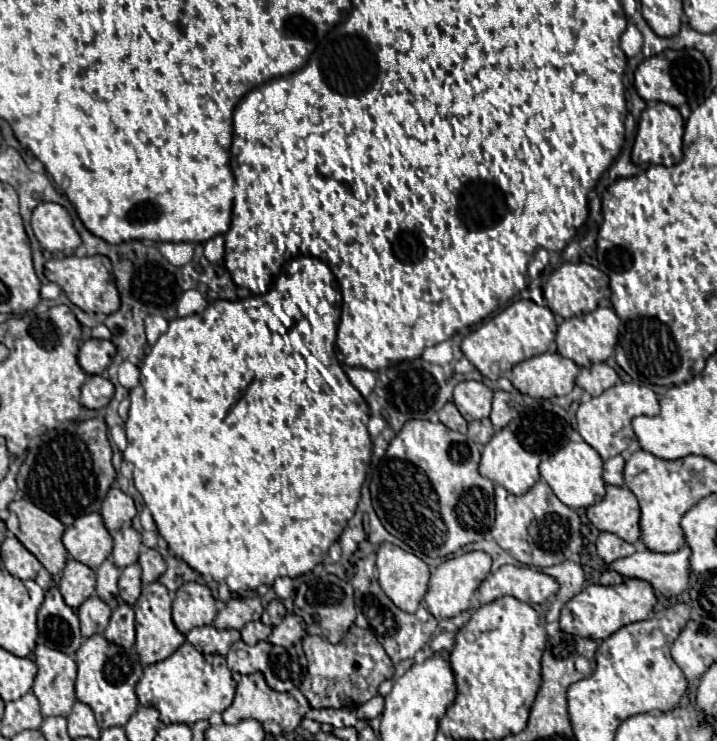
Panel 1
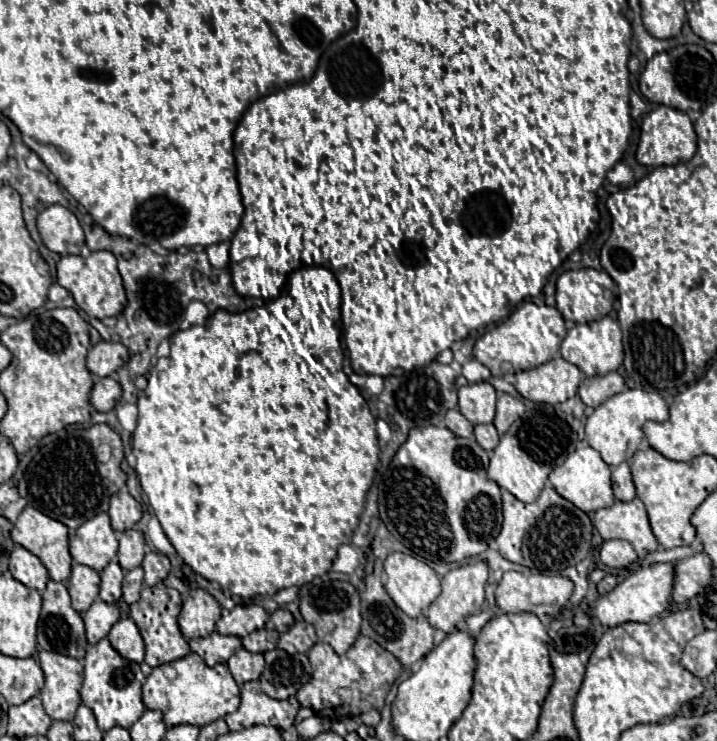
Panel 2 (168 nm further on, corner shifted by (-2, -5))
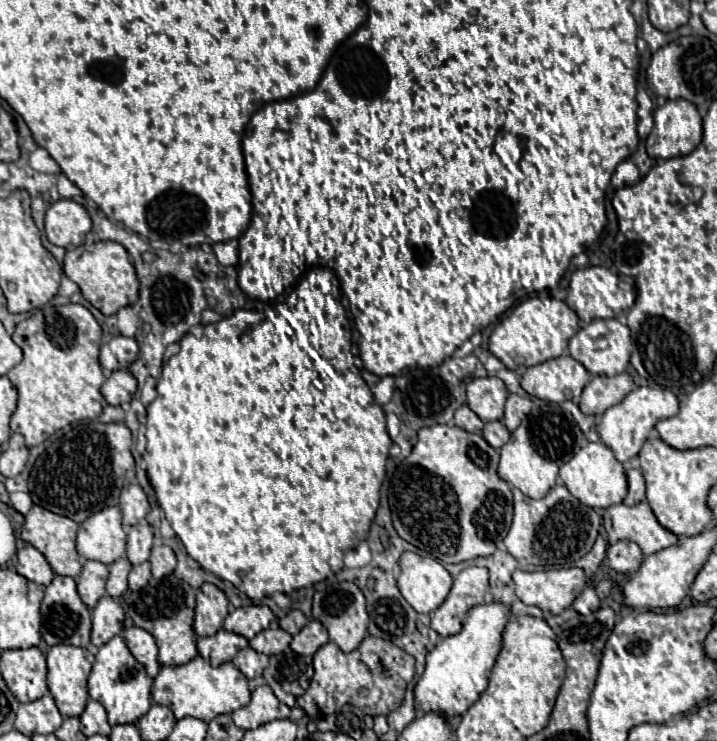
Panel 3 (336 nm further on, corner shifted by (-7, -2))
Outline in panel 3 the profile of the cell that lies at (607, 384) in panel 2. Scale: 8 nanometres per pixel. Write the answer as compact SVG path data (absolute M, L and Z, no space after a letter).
M620 373L614 377L596 375L582 391L580 409L586 415L602 415L608 407L620 403L632 387L634 381L628 373Z

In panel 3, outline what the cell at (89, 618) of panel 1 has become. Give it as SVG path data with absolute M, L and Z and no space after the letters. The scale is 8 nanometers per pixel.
M104 595L92 611L92 643L96 647L110 641L124 627L124 609L108 595Z

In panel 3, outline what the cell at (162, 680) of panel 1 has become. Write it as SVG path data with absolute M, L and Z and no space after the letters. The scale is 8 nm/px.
M196 655L192 661L184 665L168 665L168 667L164 665L158 677L154 679L152 699L158 705L170 707L176 719L196 717L202 721L212 721L222 713L232 713L248 705L250 689L246 677L232 663L222 663L218 667L212 667L206 659Z

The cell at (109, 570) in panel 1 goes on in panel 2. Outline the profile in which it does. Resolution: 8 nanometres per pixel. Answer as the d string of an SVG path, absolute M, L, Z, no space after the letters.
M111 560L105 570L101 572L101 600L105 600L107 604L113 604L121 598L121 584L123 584L123 568L119 566L117 560Z

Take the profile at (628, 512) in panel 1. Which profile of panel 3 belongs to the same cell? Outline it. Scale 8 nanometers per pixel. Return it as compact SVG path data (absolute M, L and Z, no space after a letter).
M640 501L634 507L618 503L604 509L604 529L608 533L610 543L616 543L620 539L630 539L640 545L644 557L658 553L666 547L672 547L678 541L676 535L666 531L656 521L646 501Z

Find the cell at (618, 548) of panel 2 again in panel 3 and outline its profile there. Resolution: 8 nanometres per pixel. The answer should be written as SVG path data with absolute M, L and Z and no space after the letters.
M618 541L608 547L608 565L618 573L634 573L642 563L642 551L634 541Z

